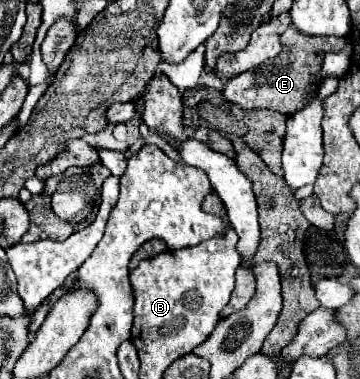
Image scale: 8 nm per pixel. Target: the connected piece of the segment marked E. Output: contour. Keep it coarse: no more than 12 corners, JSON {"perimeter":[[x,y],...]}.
{"perimeter":[[289,27],[281,55],[229,79],[223,97],[243,109],[293,115],[325,53],[343,37]]}

